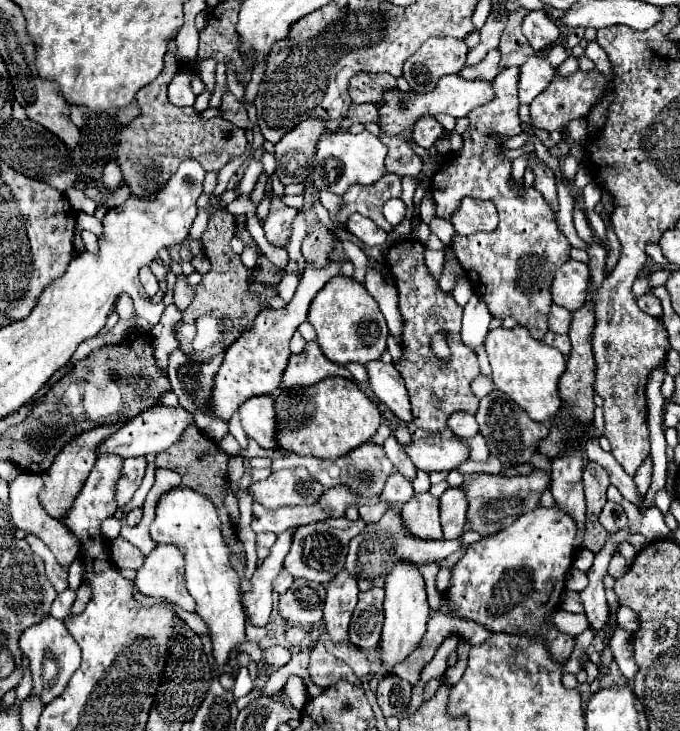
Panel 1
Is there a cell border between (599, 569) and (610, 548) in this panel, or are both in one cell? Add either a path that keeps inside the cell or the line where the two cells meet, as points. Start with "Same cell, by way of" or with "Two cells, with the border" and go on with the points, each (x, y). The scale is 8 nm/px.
Same cell, by way of (603, 558)

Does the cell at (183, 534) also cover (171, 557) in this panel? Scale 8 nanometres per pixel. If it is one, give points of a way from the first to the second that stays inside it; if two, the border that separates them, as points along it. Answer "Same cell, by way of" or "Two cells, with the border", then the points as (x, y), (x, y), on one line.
Two cells, with the border (155, 542), (172, 542), (180, 548), (185, 559), (186, 587), (188, 588), (188, 593), (196, 602), (196, 612)

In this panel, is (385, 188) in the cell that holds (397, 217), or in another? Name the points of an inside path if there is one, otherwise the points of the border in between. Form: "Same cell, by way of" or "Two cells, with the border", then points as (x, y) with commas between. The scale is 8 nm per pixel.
Two cells, with the border (386, 221), (382, 213), (384, 203), (393, 198), (400, 198)

